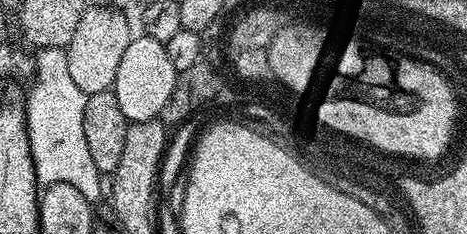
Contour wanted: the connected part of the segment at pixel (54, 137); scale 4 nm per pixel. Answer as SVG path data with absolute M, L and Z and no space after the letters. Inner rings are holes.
M40 48L34 56L34 85L24 96L26 125L32 146L34 169L38 183L71 183L84 198L97 202L102 196L103 177L92 162L87 139L84 138L84 110L86 95L68 74L68 58L64 48Z

